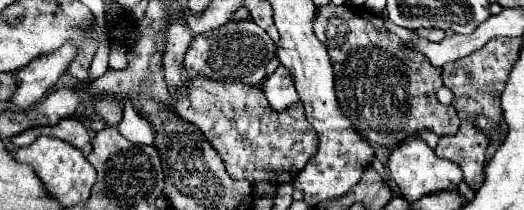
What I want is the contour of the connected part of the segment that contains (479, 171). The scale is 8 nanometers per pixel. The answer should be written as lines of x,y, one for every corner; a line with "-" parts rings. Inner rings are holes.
462,122
460,130
454,136
440,138
436,146
436,156
456,162
464,172
466,184
478,190
484,182
486,148
488,148
486,134
476,130
470,122

